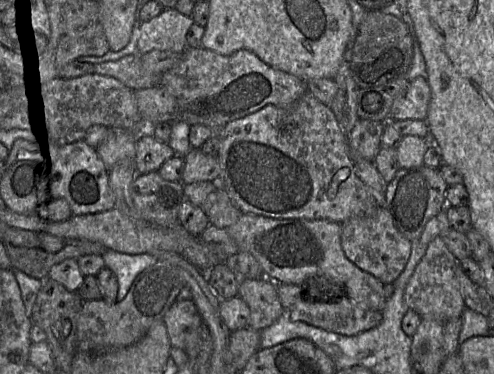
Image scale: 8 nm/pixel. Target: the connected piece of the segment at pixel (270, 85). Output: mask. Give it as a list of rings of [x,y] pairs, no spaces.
[[[202,47],[187,48],[180,62],[162,75],[157,87],[165,88],[176,98],[183,121],[191,126],[202,124],[209,128],[224,128],[229,122],[250,115],[266,105],[286,108],[308,91],[305,81],[267,65],[249,50],[241,49],[231,55],[221,55]]]

